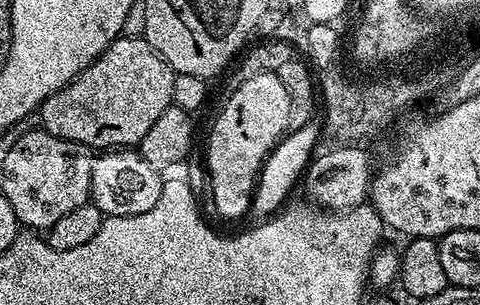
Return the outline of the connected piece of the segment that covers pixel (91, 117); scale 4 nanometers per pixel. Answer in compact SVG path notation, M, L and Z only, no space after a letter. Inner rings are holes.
M143 36L128 37L115 38L74 80L70 80L58 92L45 98L38 111L39 125L43 130L96 152L139 147L142 136L150 132L154 120L158 120L158 116L162 116L162 112L166 112L166 108L173 105L172 93L176 74Z

